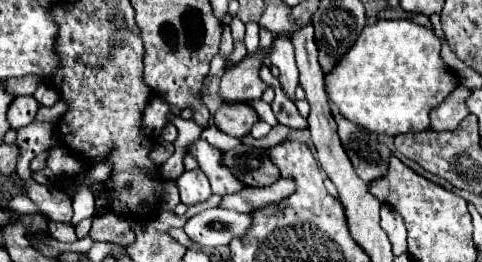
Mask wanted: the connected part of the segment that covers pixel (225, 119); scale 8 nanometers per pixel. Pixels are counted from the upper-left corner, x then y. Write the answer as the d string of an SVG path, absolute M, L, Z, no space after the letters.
M244 102L222 104L214 114L214 126L234 138L246 136L252 124L258 120L258 114Z

